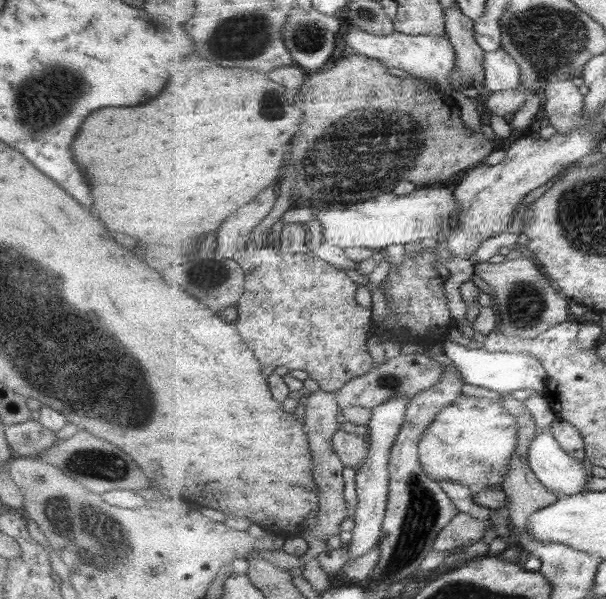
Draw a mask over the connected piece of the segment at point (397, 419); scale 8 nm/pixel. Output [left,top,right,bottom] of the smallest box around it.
[348,397,414,563]

